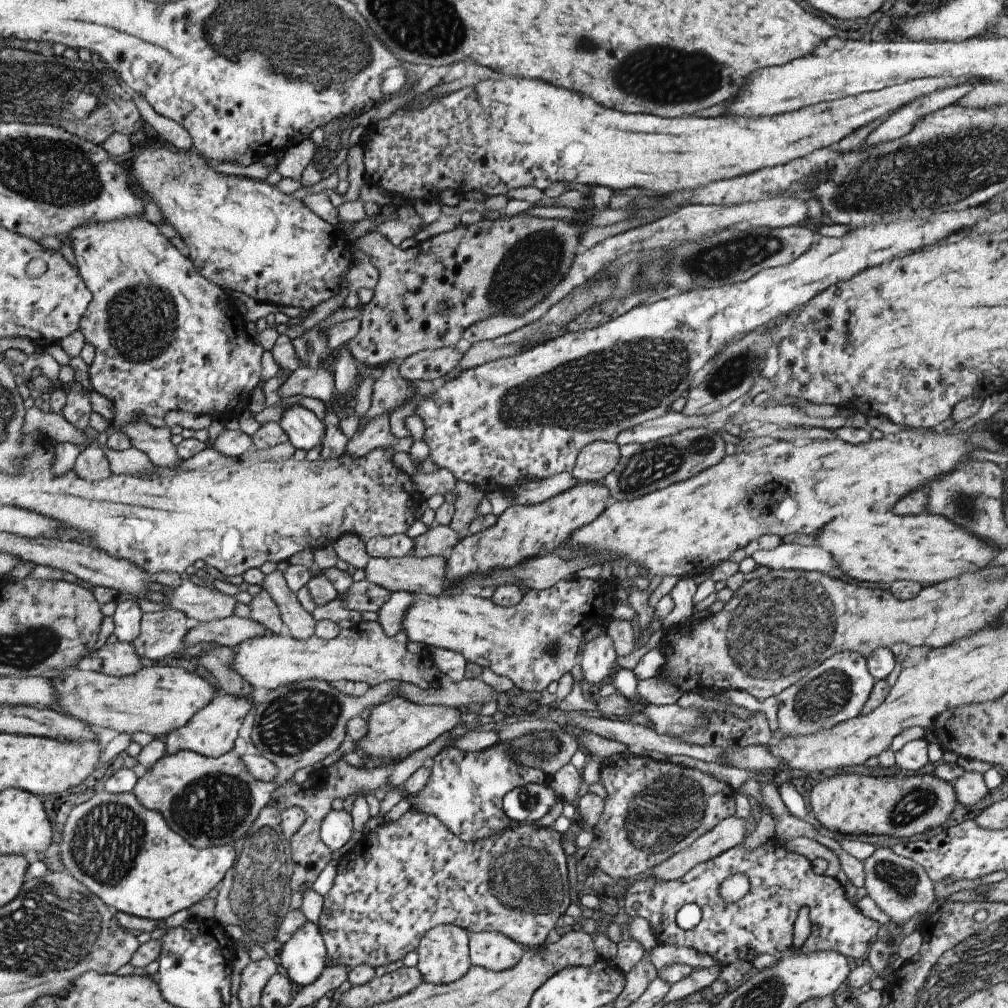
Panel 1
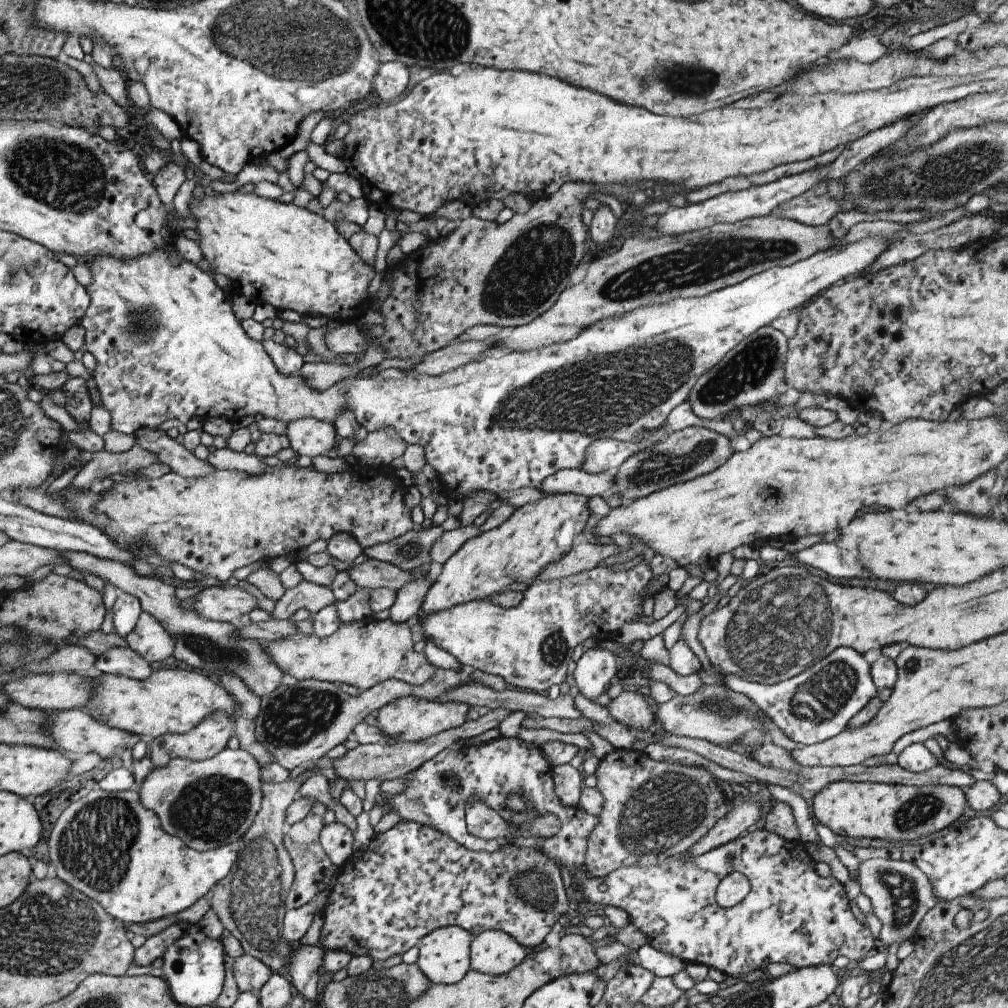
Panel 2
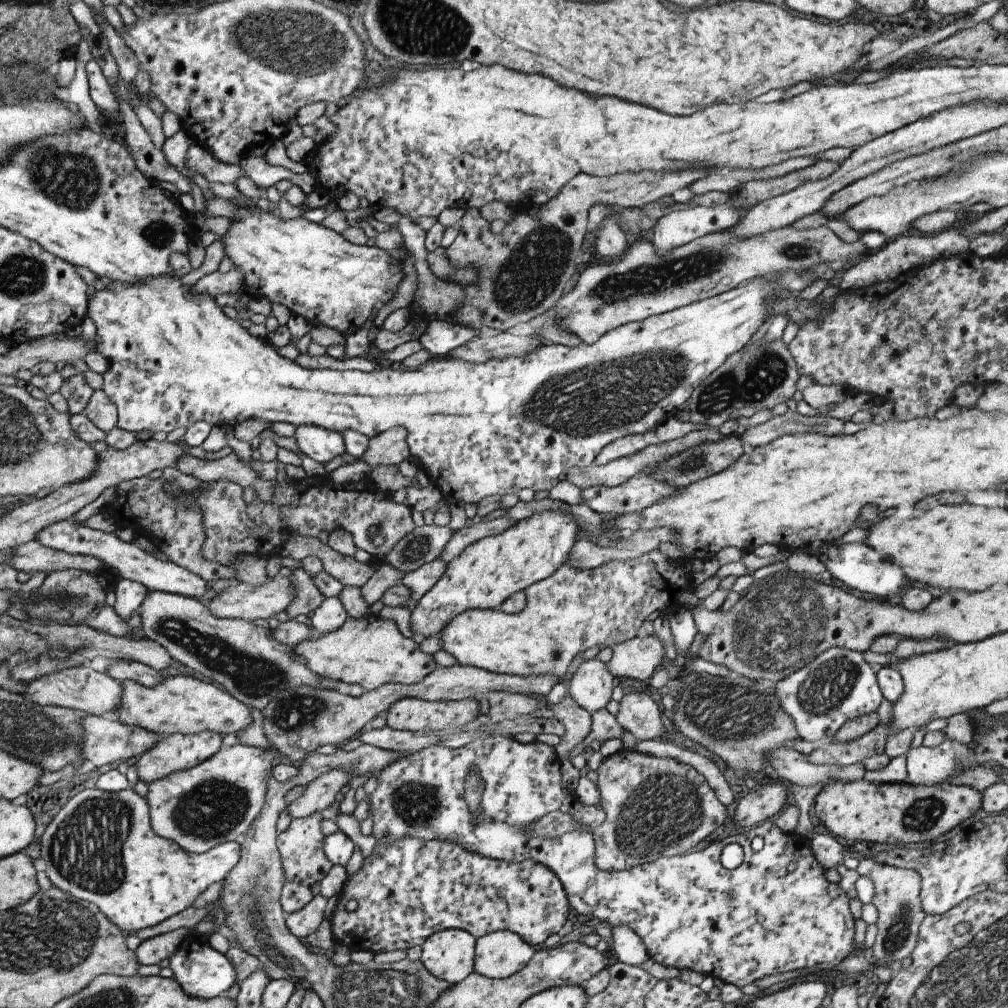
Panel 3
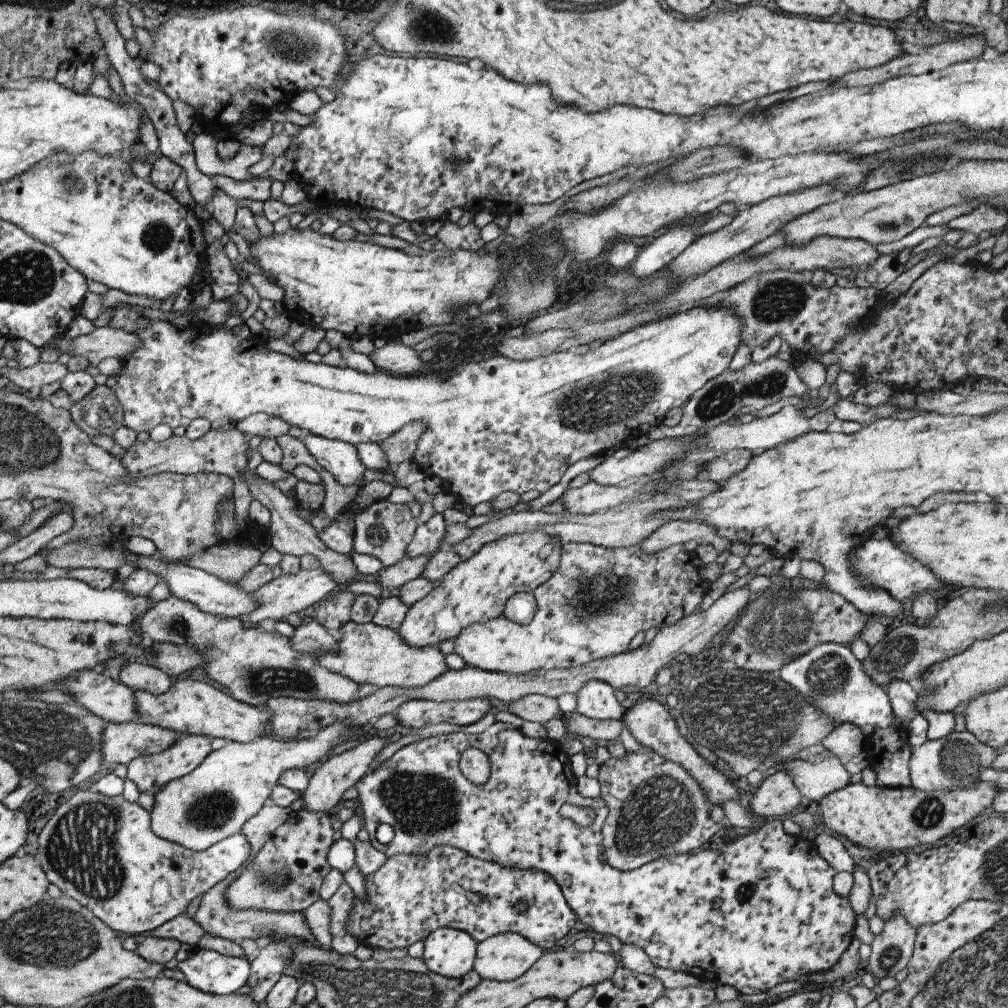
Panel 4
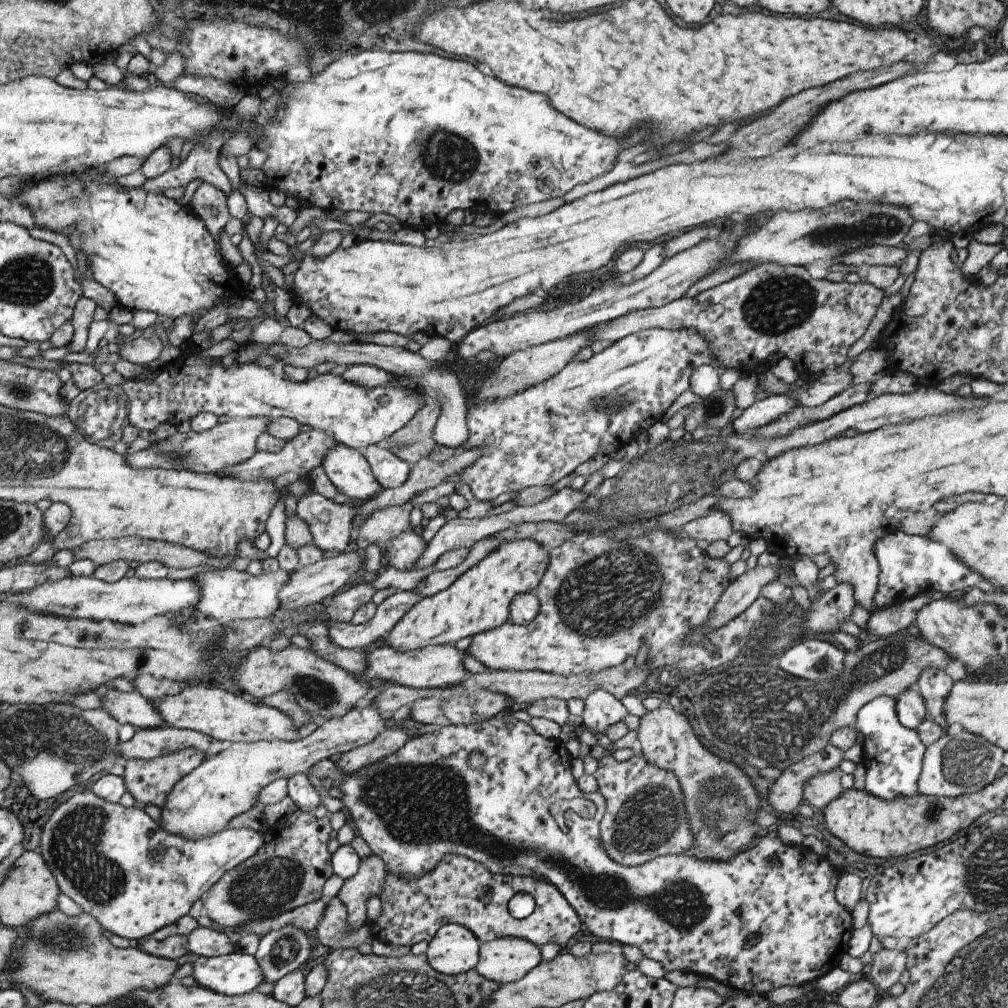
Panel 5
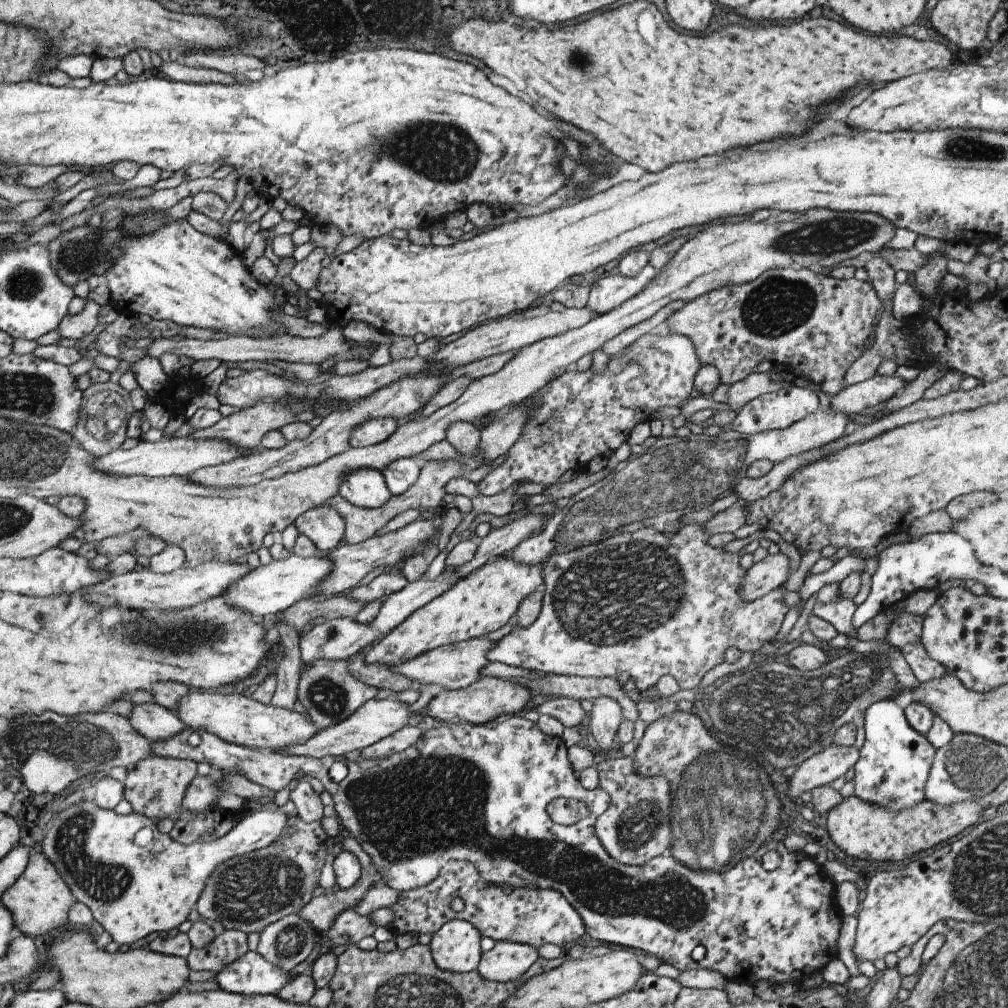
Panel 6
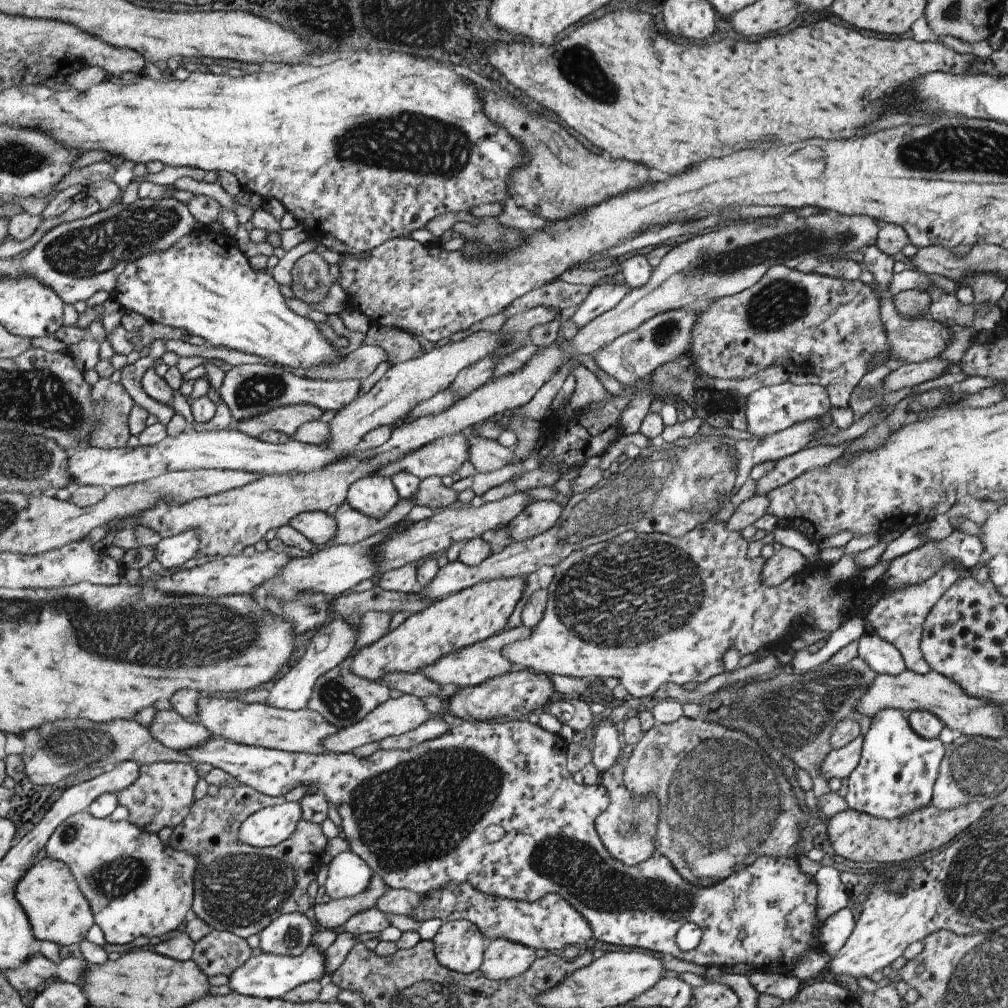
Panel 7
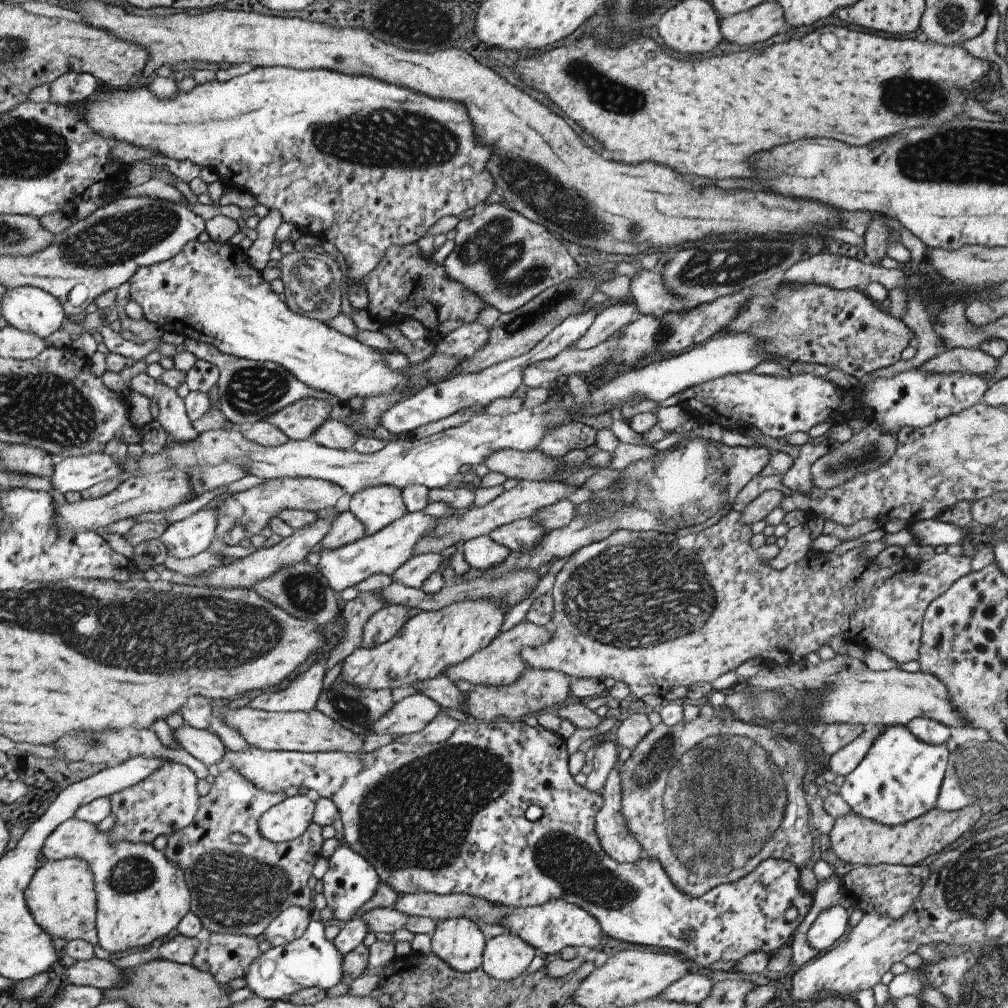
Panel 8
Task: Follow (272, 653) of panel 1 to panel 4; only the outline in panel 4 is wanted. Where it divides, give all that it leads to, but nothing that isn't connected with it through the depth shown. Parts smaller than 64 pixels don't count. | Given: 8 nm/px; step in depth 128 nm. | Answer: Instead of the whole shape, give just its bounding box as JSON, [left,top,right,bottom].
[316,620,448,688]

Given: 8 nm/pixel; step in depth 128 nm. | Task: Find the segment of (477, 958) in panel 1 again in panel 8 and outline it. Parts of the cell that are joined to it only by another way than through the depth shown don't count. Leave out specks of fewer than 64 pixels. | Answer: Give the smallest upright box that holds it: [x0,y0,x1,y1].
[482,934,538,981]

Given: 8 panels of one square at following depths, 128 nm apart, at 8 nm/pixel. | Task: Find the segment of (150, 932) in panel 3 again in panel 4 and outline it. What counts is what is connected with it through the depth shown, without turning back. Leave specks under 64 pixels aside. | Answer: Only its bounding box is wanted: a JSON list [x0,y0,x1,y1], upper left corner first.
[194,803,316,943]

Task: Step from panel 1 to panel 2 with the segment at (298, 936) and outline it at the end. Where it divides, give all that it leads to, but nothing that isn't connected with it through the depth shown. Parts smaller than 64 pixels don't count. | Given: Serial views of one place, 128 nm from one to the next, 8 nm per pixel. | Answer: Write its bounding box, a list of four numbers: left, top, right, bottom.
[285,945,325,1001]

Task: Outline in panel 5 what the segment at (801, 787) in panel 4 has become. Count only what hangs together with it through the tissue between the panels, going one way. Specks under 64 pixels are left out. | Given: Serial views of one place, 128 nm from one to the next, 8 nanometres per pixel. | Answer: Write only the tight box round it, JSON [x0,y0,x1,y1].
[803,769,844,809]

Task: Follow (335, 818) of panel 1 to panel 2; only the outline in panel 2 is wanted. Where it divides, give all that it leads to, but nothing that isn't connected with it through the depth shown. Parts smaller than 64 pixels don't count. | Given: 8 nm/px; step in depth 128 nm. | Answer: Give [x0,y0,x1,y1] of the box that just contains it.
[319,821,353,868]

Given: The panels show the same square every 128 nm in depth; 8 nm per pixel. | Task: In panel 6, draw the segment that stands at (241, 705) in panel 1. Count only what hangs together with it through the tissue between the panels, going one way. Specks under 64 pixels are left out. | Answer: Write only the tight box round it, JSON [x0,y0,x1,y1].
[124,757,197,820]

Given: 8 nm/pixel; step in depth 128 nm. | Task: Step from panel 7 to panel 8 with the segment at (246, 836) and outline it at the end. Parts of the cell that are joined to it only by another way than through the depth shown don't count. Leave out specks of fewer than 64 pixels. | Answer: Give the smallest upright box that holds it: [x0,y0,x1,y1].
[257,791,315,844]

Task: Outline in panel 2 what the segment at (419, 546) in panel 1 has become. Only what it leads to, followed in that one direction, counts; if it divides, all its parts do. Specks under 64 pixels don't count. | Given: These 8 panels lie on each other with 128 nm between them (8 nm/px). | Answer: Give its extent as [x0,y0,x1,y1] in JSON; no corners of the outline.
[431,525,482,564]

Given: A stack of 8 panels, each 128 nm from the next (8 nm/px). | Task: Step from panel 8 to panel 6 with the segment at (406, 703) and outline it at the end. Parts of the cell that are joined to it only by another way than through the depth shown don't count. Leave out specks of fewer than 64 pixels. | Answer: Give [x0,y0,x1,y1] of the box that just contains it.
[274,698,412,758]

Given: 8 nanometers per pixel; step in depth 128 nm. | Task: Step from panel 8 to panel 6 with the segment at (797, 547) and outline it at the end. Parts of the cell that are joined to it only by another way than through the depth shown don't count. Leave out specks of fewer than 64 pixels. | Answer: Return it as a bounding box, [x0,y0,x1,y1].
[738,554,789,602]

